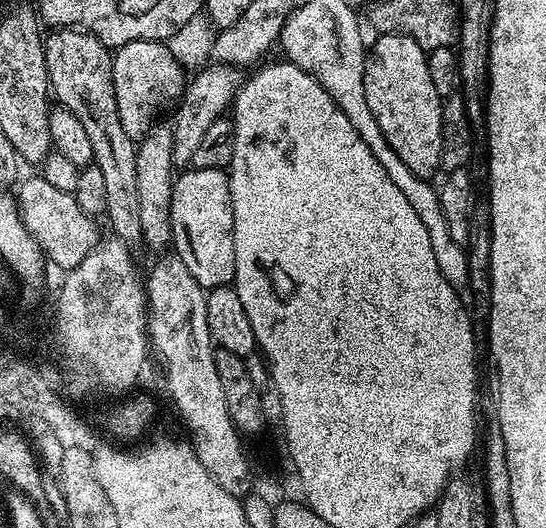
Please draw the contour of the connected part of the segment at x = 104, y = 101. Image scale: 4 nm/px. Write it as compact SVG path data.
M58 28L54 34L45 39L46 75L50 78L50 89L53 97L59 98L61 105L70 110L80 124L84 124L84 132L88 132L88 140L92 140L94 153L93 165L104 176L104 196L106 197L105 217L110 217L110 226L115 235L123 240L141 239L140 199L136 188L136 152L138 147L135 139L124 132L124 124L120 124L120 112L116 112L116 88L112 80L114 60L111 51L95 36L77 28Z

